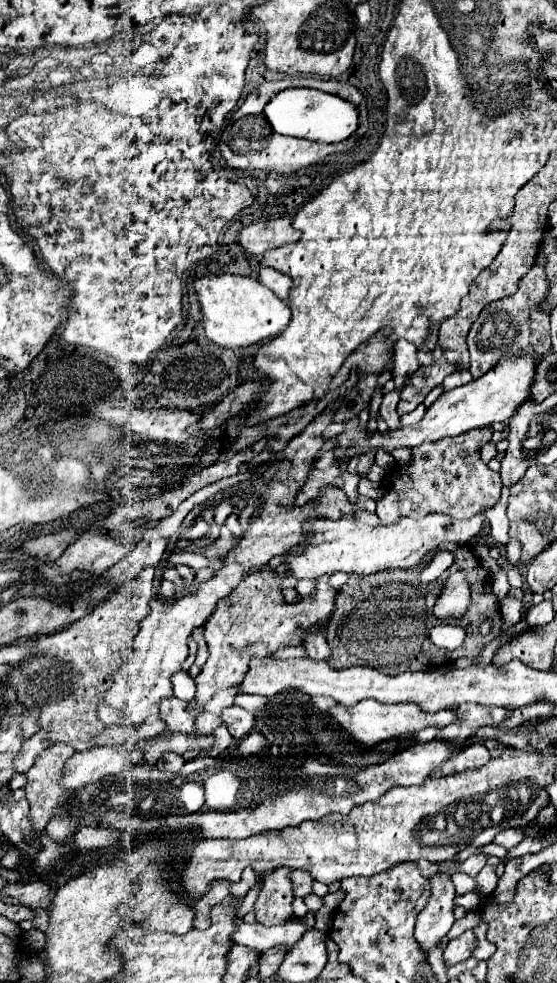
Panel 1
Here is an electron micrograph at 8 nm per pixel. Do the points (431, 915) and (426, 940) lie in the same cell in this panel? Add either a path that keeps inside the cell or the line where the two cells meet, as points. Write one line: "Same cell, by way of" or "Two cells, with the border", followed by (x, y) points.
Same cell, by way of (423, 928)

